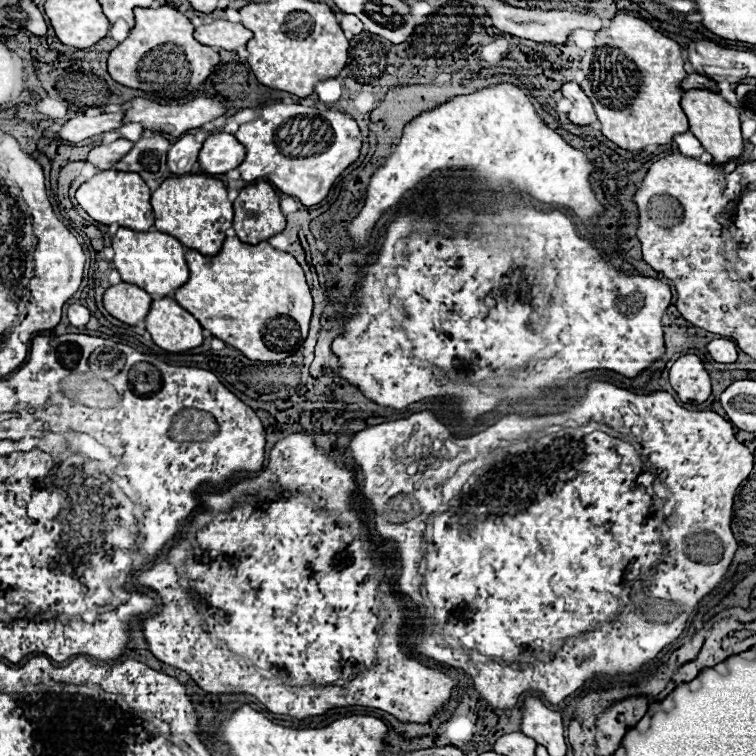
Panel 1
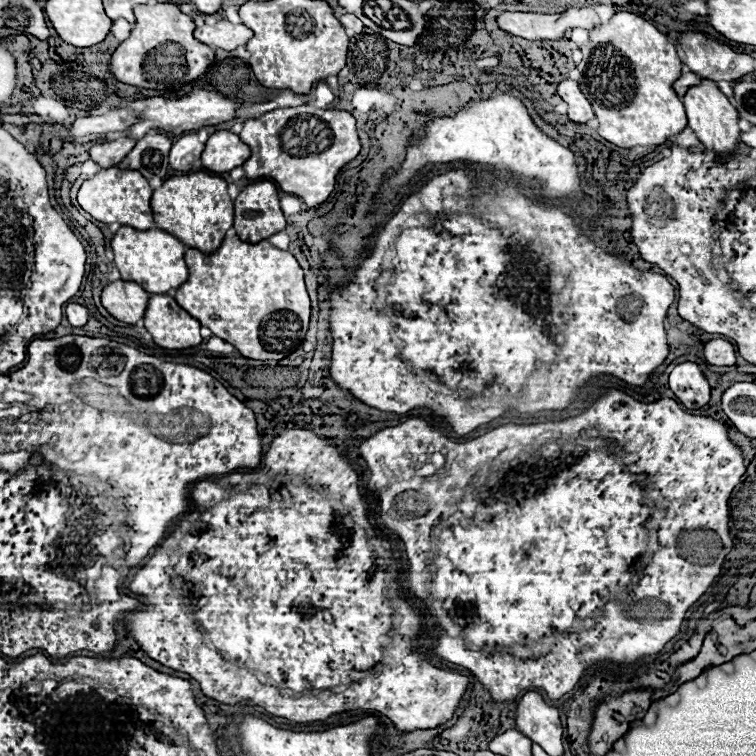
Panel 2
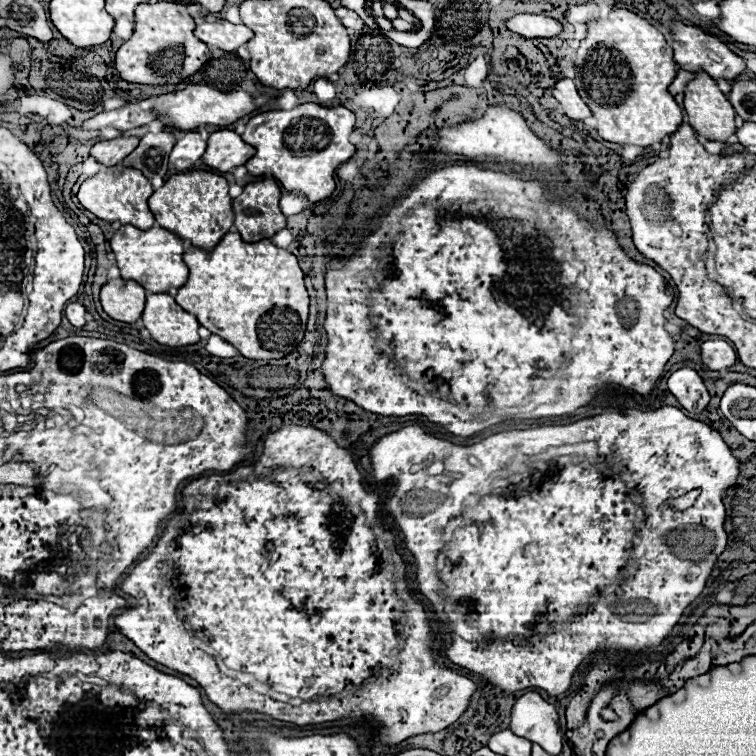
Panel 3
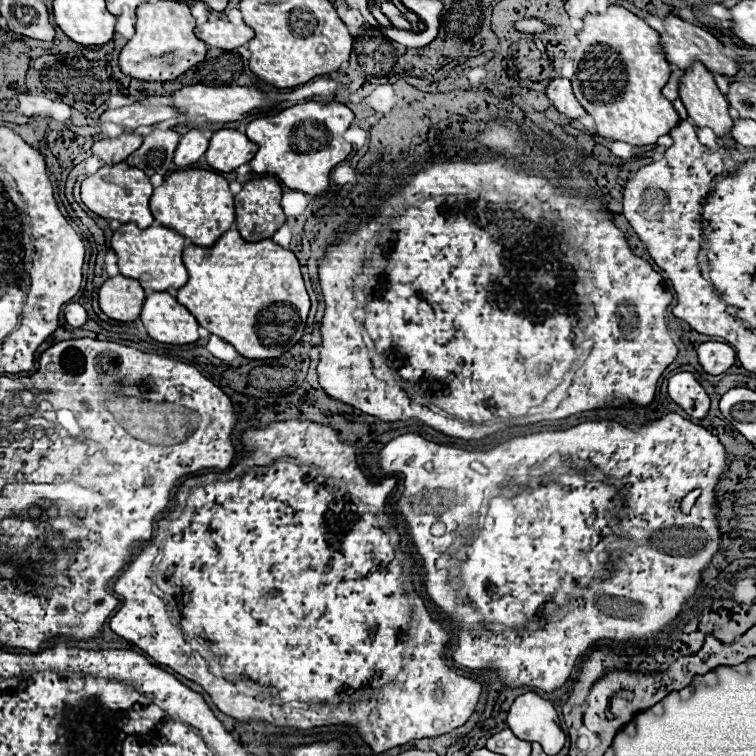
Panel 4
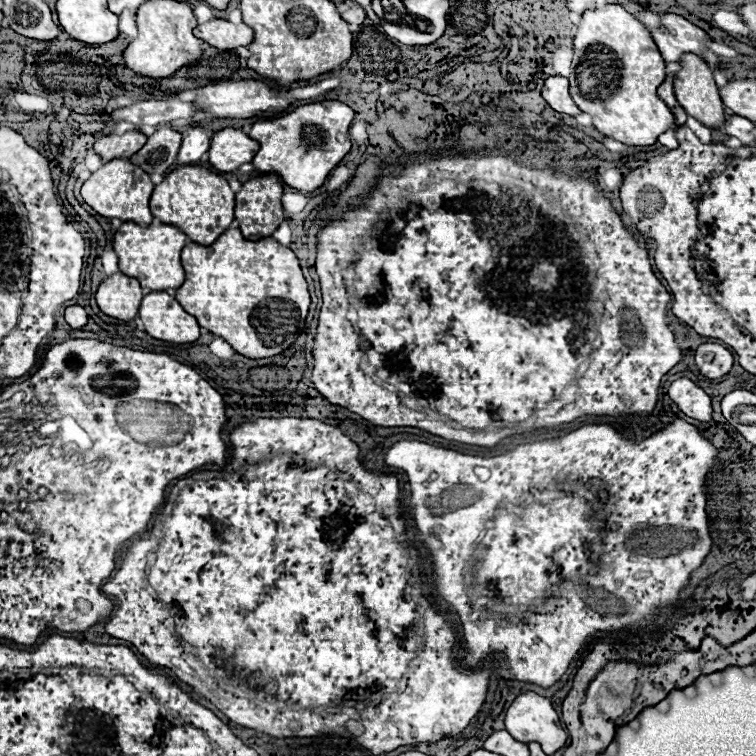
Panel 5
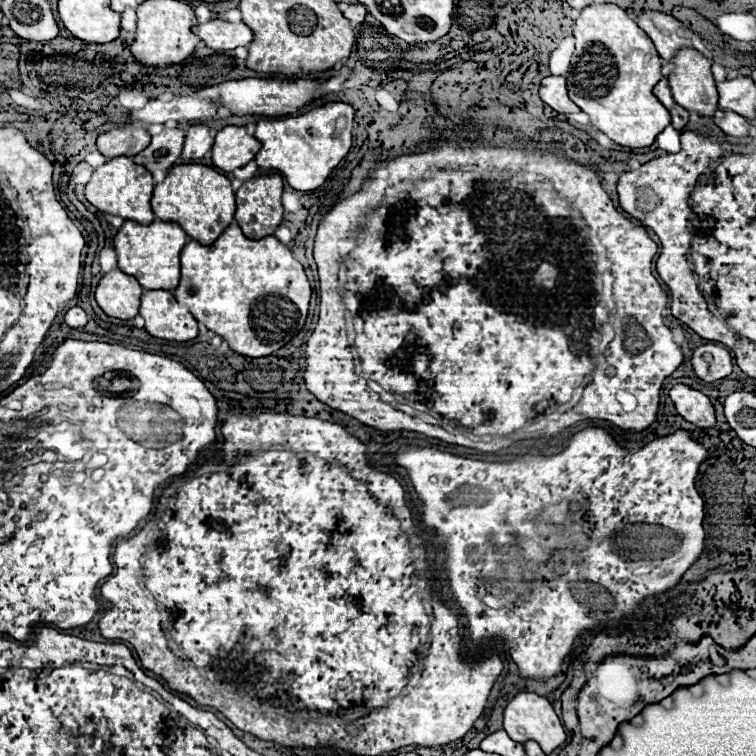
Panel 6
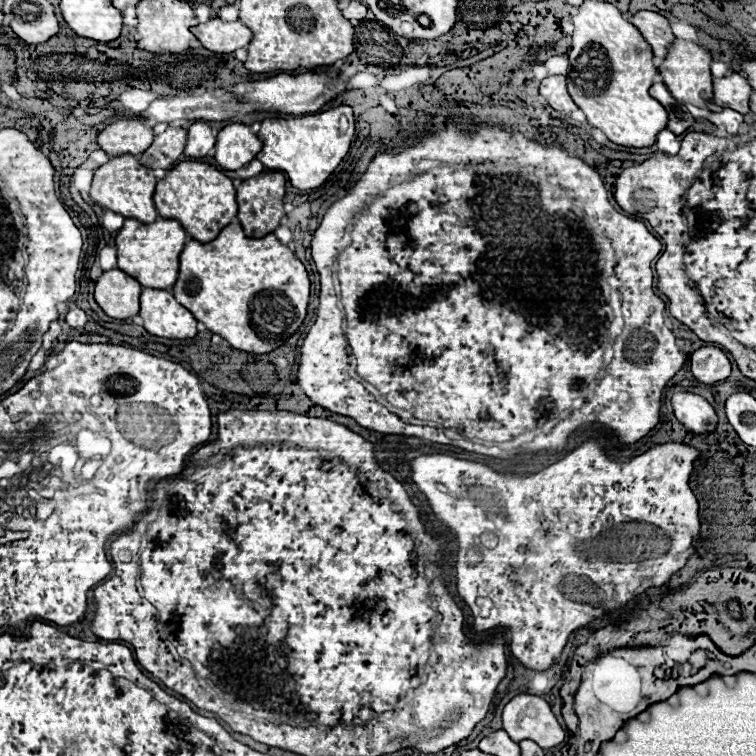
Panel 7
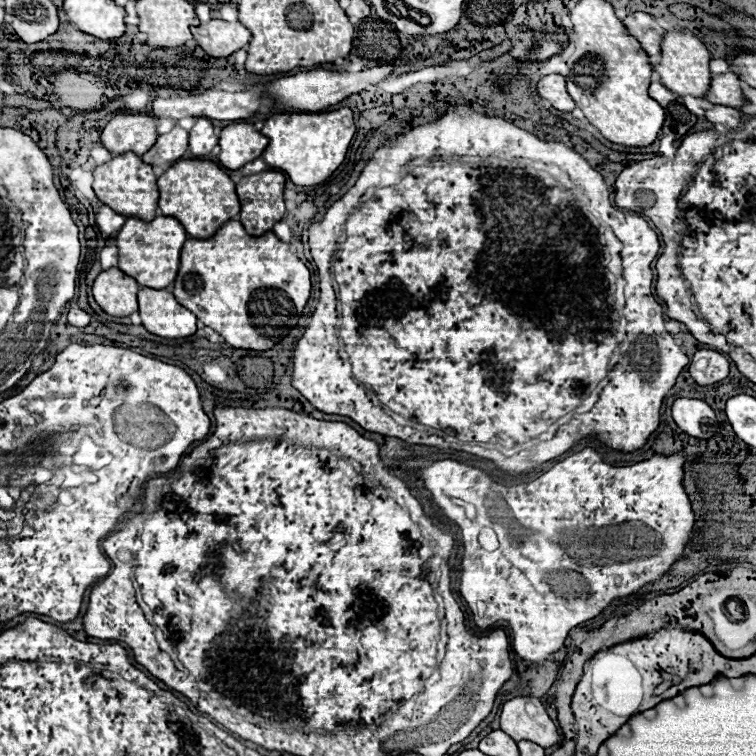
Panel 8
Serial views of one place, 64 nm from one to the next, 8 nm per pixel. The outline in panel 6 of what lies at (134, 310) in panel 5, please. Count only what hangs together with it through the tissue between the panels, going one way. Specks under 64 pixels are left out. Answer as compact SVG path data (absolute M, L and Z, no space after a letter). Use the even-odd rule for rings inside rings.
M114 270L104 274L96 288L98 306L112 318L130 320L138 314L142 286L128 274Z

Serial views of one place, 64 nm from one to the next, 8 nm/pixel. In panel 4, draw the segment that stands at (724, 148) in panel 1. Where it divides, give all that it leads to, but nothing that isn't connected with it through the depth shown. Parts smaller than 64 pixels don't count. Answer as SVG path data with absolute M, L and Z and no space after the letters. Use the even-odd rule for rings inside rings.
M700 62L686 70L680 82L680 98L698 128L712 128L714 134L722 138L730 132L730 126L734 126L726 96Z

